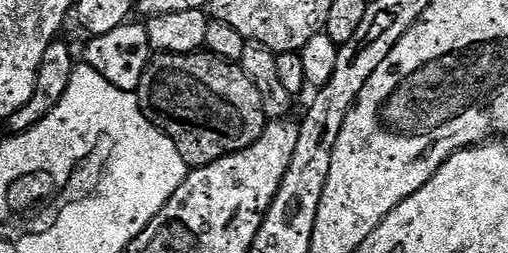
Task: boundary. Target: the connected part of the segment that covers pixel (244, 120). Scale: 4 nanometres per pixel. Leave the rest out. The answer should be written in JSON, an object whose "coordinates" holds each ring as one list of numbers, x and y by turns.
{"coordinates":[[207,50,191,52,188,56,152,55,151,60,147,63,145,74,139,83,137,95,143,113,155,123,155,127,160,128,160,130,174,142,177,146,177,150,181,154,181,158,192,169,203,168,206,164,212,164,221,158,225,158,229,154,240,152,249,146,253,146,253,142,257,142,257,138,261,138,264,128,266,128,269,123,268,114,266,110,264,110,263,103,261,102,261,94,257,90,255,83,243,73,242,67,240,67,238,63,230,64,229,61,222,60,219,56,210,56]]}

